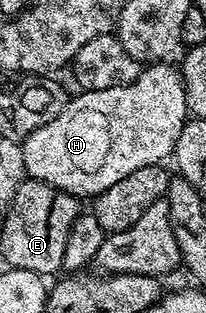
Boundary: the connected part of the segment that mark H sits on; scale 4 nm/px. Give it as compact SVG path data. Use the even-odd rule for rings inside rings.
M151 63L140 72L138 79L128 85L118 85L117 87L109 87L108 89L89 89L86 91L76 92L76 97L72 96L68 100L64 109L56 118L50 119L44 126L37 127L33 133L26 138L21 145L23 151L23 165L32 180L41 183L49 183L54 189L59 189L62 193L71 193L74 197L80 199L94 199L101 191L105 191L105 187L113 187L113 183L118 183L120 179L125 179L125 175L137 171L137 167L149 167L157 165L167 160L174 154L175 144L181 135L181 131L187 126L189 114L187 111L187 100L185 99L185 87L183 86L183 75L178 68L175 69L171 63Z

